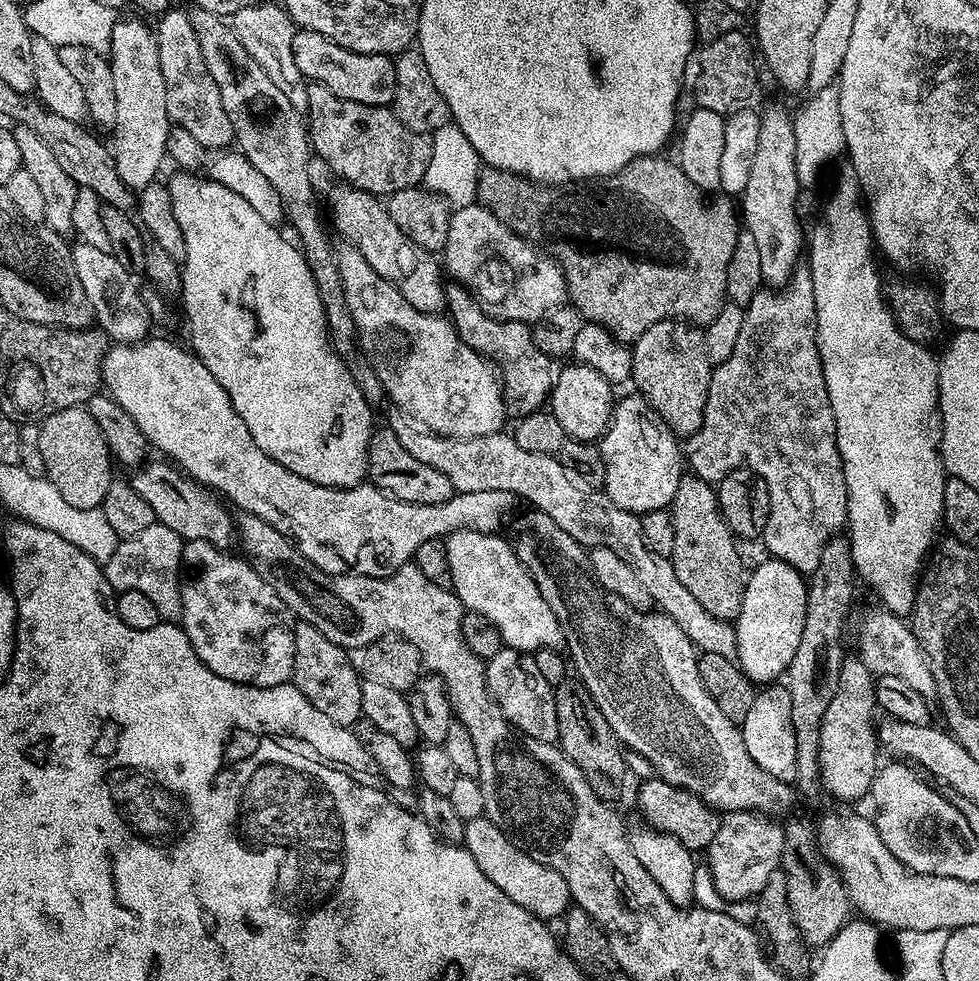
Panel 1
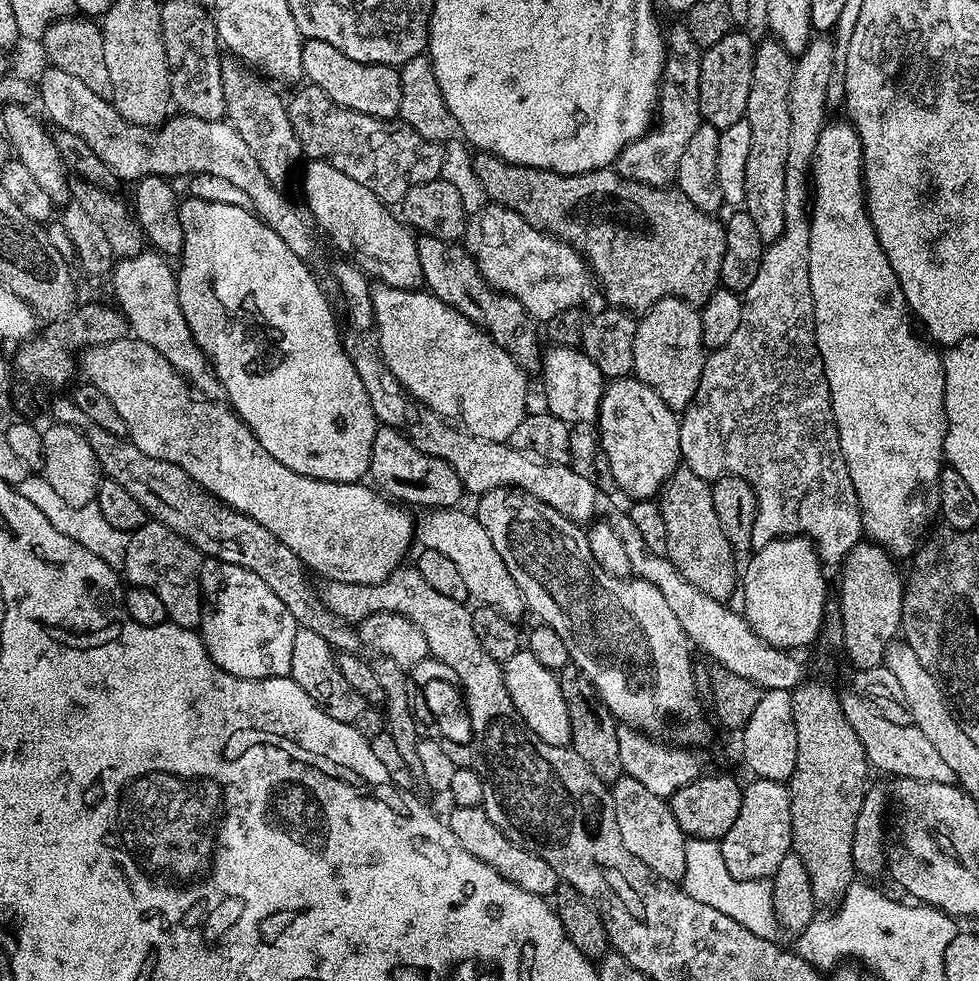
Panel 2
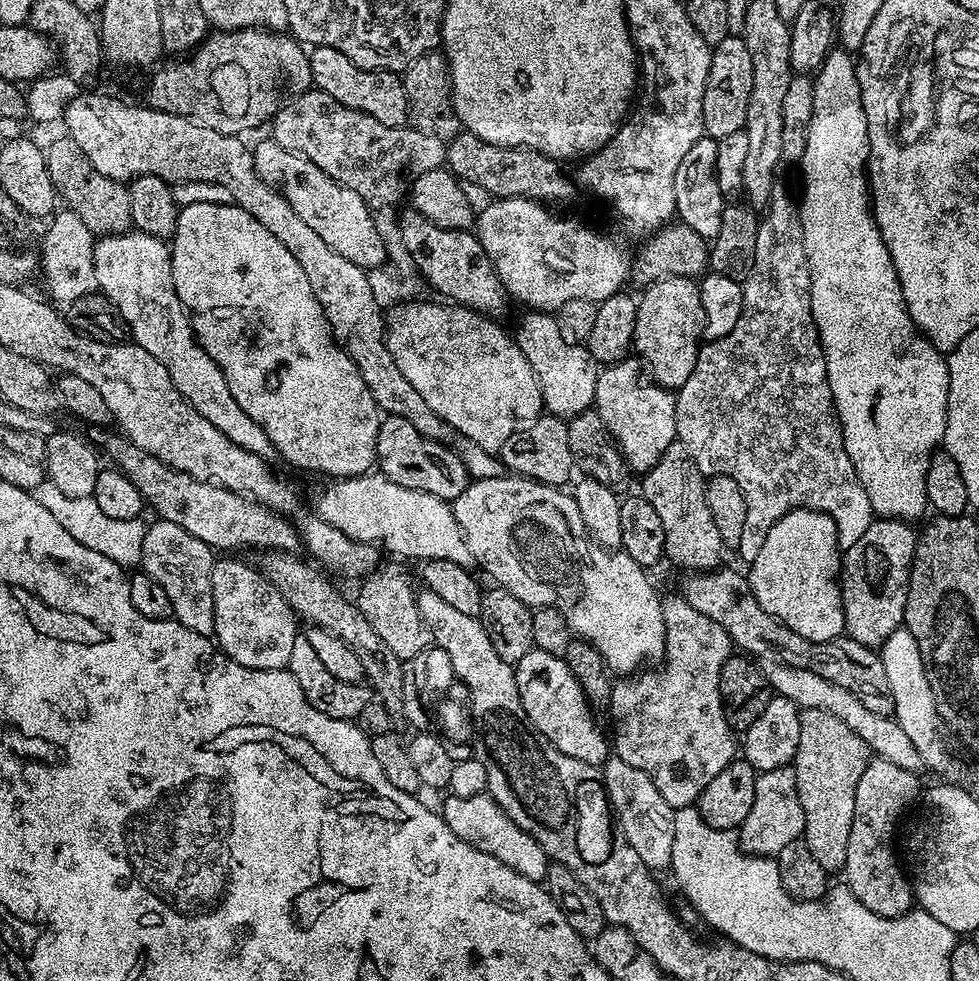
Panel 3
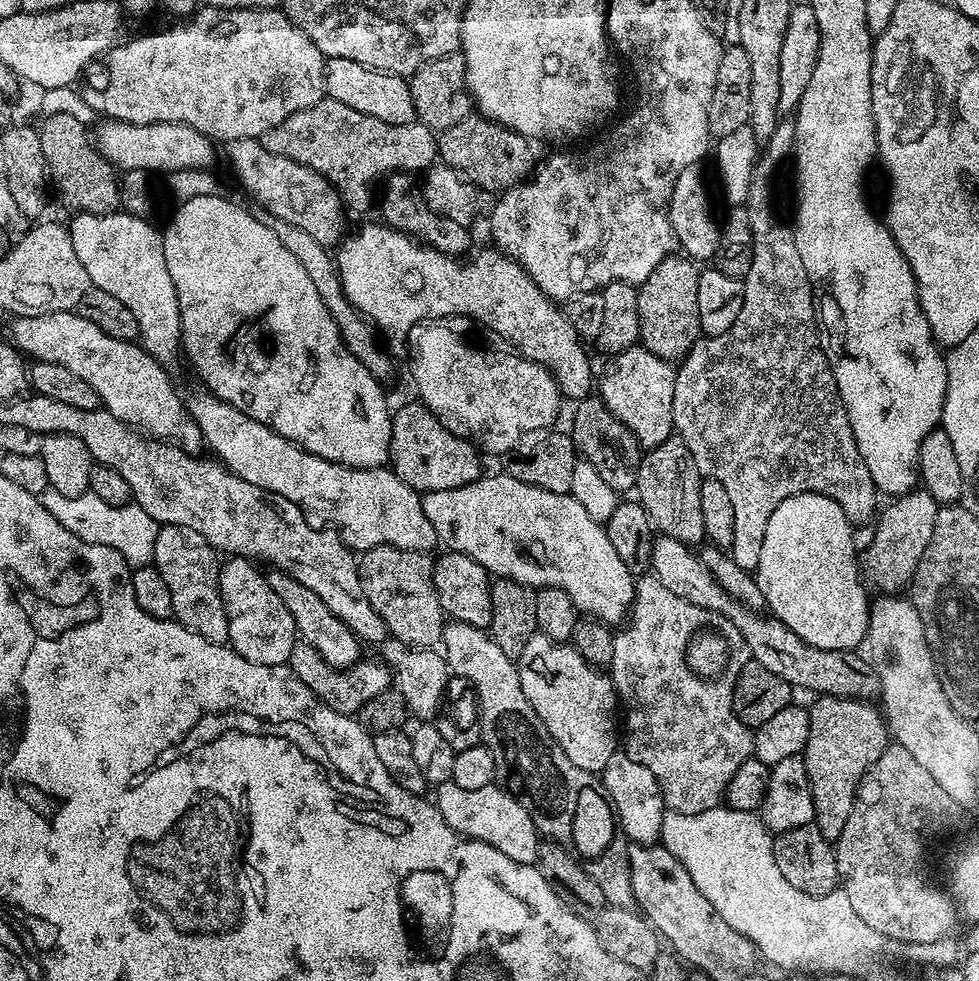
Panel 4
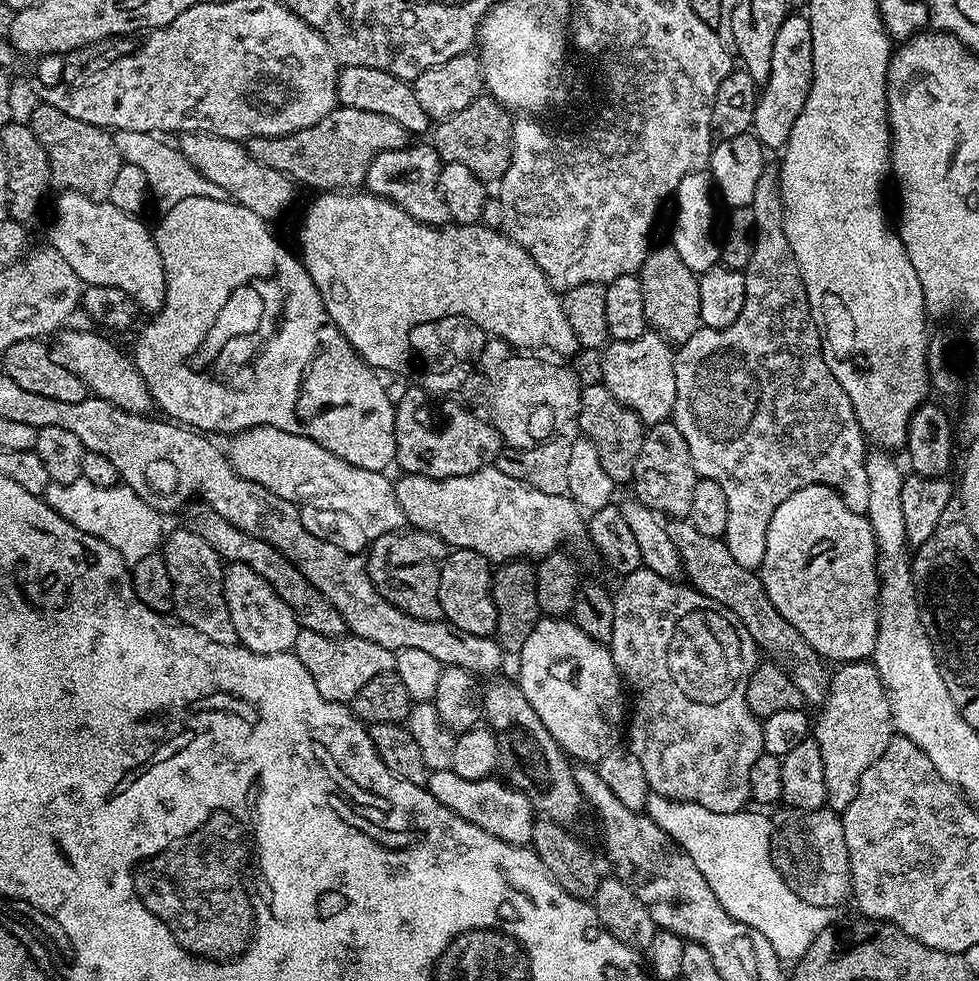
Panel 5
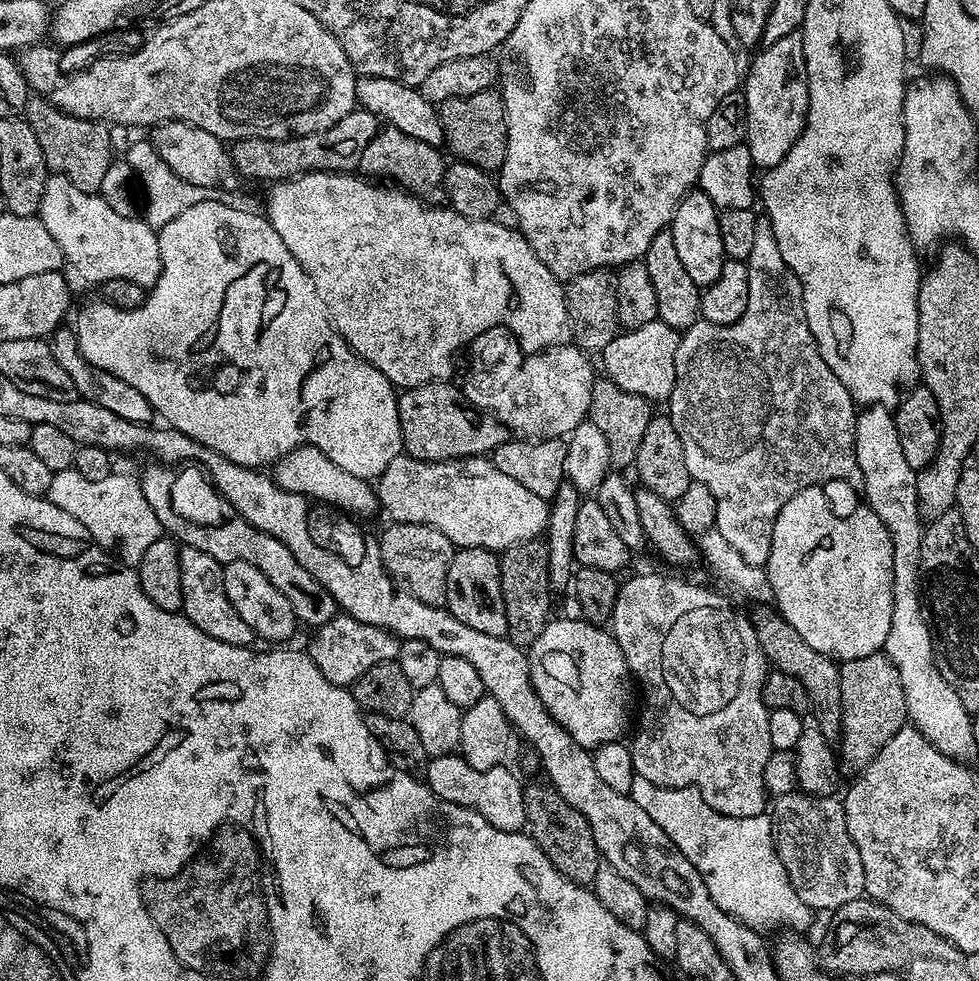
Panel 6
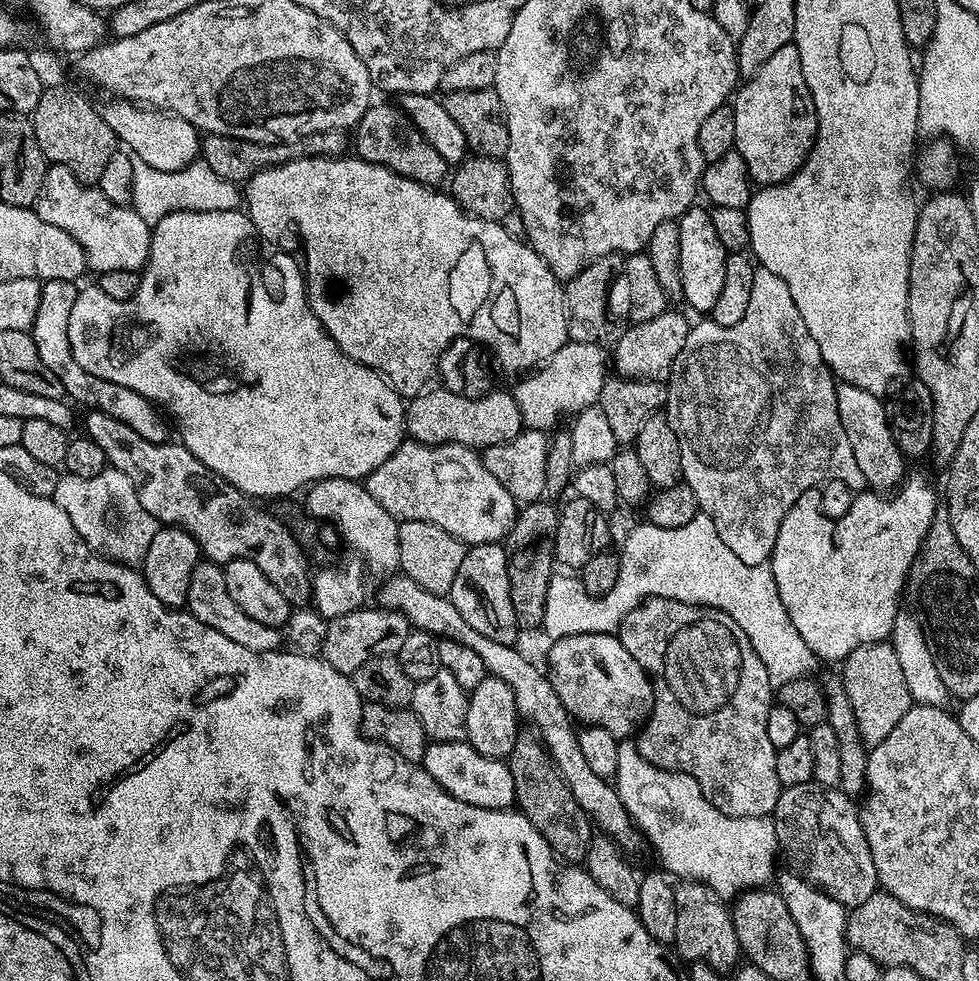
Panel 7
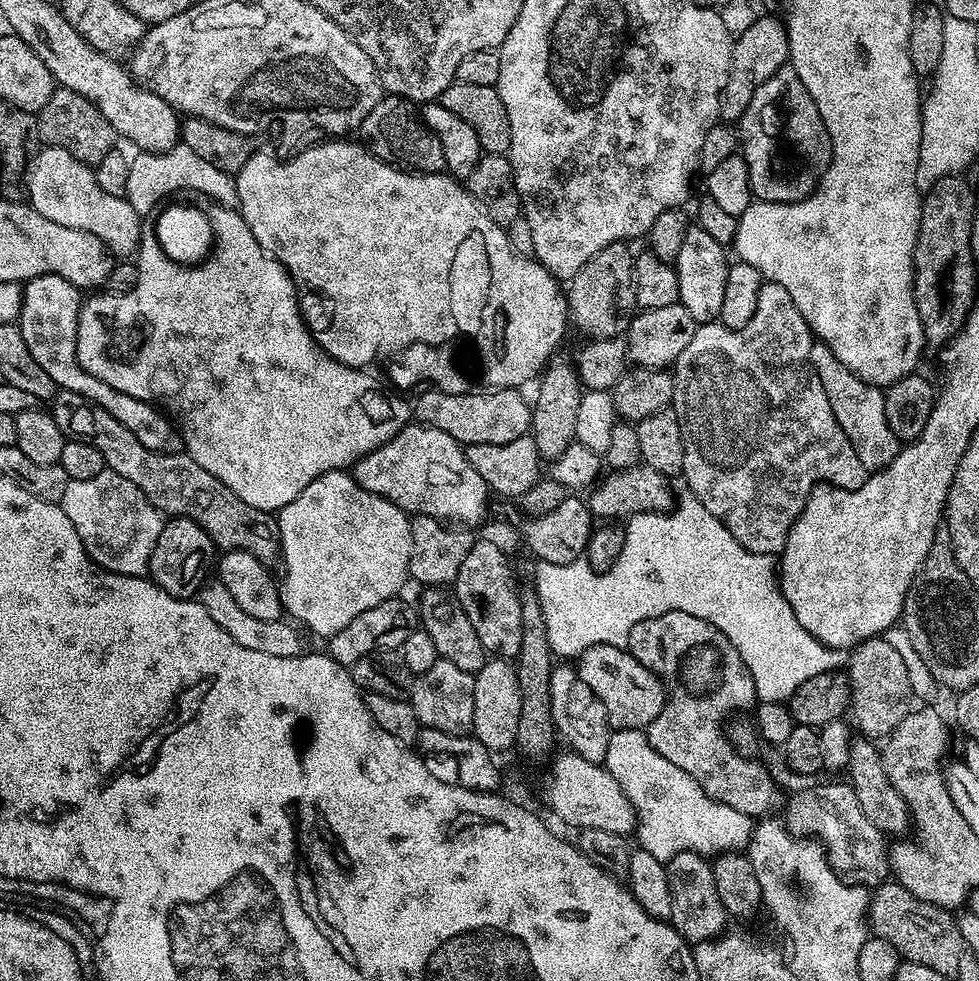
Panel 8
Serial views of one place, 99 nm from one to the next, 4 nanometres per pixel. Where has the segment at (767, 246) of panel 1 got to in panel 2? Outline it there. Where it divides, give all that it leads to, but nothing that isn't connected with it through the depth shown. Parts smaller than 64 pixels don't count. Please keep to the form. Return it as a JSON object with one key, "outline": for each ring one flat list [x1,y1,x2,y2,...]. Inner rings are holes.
{"outline":[[771,38,756,44,754,78,744,111,750,122,750,155,746,161,746,194,743,207,754,218,765,242,778,238,784,225,786,202,786,154,790,150,790,78,794,78,794,56]]}

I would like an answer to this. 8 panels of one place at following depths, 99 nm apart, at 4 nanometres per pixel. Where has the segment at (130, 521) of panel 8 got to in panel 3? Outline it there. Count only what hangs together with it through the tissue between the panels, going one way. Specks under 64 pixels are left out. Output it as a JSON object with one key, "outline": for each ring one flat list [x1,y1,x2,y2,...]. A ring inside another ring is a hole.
{"outline":[[44,479,34,494,50,514,54,514,55,520,63,526,82,546,90,546,90,550,98,550,105,558,110,558,119,568,132,570,139,565,141,558,142,538,144,537,145,525,140,522,130,522,126,518,109,518,107,514,102,514,102,509,98,507,98,502,92,499,71,500,54,486,54,482]]}

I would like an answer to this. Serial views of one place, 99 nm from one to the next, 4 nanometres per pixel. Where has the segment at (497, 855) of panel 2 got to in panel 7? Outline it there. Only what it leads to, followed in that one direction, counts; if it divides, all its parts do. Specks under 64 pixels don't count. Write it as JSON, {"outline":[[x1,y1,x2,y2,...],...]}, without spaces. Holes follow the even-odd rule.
{"outline":[[467,740,458,742,429,743,422,761,422,767,458,802,470,802,470,806,482,806,490,810,511,809,516,802,514,777,510,775,507,763,504,760,486,758,474,750]]}

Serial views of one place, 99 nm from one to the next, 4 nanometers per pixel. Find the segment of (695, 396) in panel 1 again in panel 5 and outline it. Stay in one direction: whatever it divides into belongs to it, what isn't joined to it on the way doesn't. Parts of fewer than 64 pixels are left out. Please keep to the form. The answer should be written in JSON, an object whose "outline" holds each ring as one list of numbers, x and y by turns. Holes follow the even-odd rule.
{"outline":[[664,246,664,248,653,247,649,251,638,275,642,282,642,294,646,298,649,329,673,345,685,344,702,327,698,306,700,282,697,273,692,272,690,266,682,262,682,258,678,258,678,250]]}

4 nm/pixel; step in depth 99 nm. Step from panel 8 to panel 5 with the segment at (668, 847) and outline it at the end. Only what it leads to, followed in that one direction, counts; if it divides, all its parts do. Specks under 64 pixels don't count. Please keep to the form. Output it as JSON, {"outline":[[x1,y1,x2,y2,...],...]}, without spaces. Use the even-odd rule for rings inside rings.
{"outline":[[649,795,646,815,680,845,680,849,702,870,702,878,710,882,714,898,722,902,726,914,738,922,758,930,770,946,780,955,781,961,795,962,810,950,814,938,833,923,833,909,810,906,802,902,778,874,772,864,770,838,772,821,760,812,745,810,734,814,714,814,706,806,685,800,671,800,665,796]]}

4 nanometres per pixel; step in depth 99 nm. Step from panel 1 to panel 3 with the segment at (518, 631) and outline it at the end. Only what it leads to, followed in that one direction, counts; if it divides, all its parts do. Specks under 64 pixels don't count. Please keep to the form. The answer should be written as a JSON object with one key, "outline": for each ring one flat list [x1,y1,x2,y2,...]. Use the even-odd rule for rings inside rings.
{"outline":[[382,474,333,479,316,500,315,515,342,530,352,540,375,544,385,553,397,552,405,561,445,560,471,569,472,551,452,513,452,505,434,494,398,486],[388,551,388,552,387,552],[408,559,408,560,407,560]]}

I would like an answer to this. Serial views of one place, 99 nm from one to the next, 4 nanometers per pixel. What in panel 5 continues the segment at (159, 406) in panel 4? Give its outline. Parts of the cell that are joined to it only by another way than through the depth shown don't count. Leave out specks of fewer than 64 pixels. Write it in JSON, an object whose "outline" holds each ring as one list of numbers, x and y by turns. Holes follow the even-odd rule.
{"outline":[[61,331,55,337,56,344,51,345,54,362,58,362,58,366,66,366,70,374,78,374,93,397,109,400,124,412,133,412,139,416,151,413,154,408,152,394,135,363,125,353,124,357,114,345,107,344,99,336,99,331,96,332]]}

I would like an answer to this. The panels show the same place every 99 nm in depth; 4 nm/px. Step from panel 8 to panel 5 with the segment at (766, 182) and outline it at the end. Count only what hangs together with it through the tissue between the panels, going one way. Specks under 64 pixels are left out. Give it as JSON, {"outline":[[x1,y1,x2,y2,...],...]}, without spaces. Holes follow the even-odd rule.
{"outline":[[789,14,782,26,778,26,778,35,774,37,774,54,770,58,770,78,768,83,759,89,756,98,756,109,752,119,751,131,764,145,765,149,783,149,790,138,790,130,794,130,794,122,798,122,798,114,802,114,802,106,806,106,806,98,810,94,812,75,814,74,814,38,810,38,810,22,807,15]]}

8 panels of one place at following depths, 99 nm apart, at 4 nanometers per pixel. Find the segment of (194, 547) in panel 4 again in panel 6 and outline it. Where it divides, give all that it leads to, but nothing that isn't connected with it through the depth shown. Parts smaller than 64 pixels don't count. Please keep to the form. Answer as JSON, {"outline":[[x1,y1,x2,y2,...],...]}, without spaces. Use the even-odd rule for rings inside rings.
{"outline":[[181,547,178,564,182,566,182,615,194,622,202,634,218,638,218,642,230,642,230,646,247,648,257,643,258,637,246,626,246,621,234,610,230,598,226,598,224,565,219,564,206,550]]}

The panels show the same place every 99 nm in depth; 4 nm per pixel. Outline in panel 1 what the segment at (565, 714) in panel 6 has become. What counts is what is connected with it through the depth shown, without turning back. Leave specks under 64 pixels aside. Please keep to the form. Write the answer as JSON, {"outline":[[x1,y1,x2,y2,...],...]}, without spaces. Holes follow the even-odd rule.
{"outline":[[502,647,484,665,484,684,488,695,498,702,504,717,516,731,538,742,556,744,558,741,558,710,554,710,554,685,542,678,535,655]]}

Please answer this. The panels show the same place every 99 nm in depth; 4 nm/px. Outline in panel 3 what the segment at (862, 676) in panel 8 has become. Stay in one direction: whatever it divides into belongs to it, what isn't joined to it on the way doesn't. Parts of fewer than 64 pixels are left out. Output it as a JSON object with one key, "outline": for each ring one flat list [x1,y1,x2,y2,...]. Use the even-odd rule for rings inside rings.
{"outline":[[826,710,801,711,794,767,804,815,802,839,825,870,843,869,846,862,846,842,850,842,850,822,854,822,854,790,858,790,858,778,869,759,868,744,842,718,826,714]]}

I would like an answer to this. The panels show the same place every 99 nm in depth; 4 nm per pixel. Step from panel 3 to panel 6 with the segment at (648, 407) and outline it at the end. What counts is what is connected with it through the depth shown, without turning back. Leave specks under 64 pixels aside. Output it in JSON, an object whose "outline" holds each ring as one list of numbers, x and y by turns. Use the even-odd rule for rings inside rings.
{"outline":[[660,319,646,322,646,326,621,331,614,342,610,342,610,346,603,350,603,375,622,386,622,390,630,390,630,394,638,394,653,402,667,401,676,381,676,355,680,337,681,333,677,329,666,326,666,322]]}

